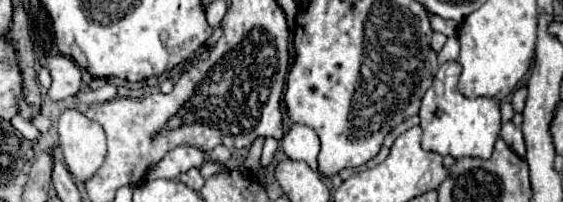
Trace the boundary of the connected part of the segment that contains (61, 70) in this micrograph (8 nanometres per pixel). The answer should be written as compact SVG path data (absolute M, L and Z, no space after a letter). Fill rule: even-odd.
M53 55L53 57L43 57L41 65L51 71L53 83L49 87L49 97L53 101L77 97L79 89L83 87L83 79L81 79L81 69L73 59L67 59L63 55Z

